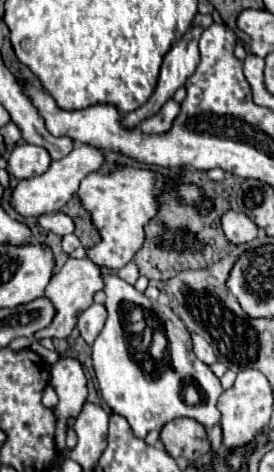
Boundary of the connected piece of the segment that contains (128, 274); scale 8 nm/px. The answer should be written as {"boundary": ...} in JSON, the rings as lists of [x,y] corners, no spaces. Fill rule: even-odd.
{"boundary":[[[131,261],[127,267],[123,267],[123,269],[119,269],[119,271],[113,271],[115,275],[119,275],[121,279],[125,279],[127,283],[135,283],[137,281],[137,277],[139,277],[139,271],[137,271],[137,265]]]}

